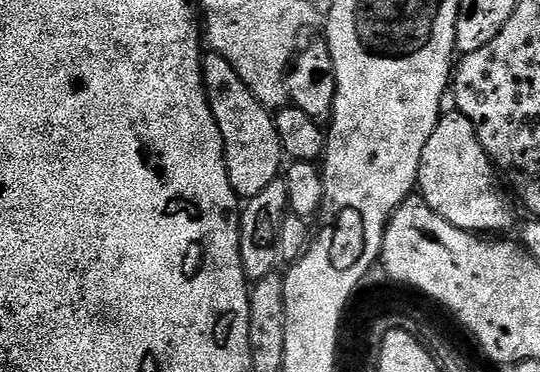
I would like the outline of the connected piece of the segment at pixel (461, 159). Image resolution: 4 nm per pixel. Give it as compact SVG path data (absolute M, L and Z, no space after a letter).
M460 113L442 115L439 123L437 124L437 128L433 128L433 136L429 136L429 144L425 144L425 152L421 152L421 168L419 169L417 190L423 201L426 202L427 207L433 212L437 212L437 216L441 216L445 220L449 220L449 224L453 224L462 230L469 230L472 232L487 232L483 230L507 230L515 222L515 210L511 207L510 200L507 199L508 191L506 189L503 191L502 188L499 187L498 181L500 182L500 179L497 177L495 163L492 162L489 155L485 152L485 148L477 136L477 132L473 128L473 124L469 124L469 120L465 117L465 115Z

